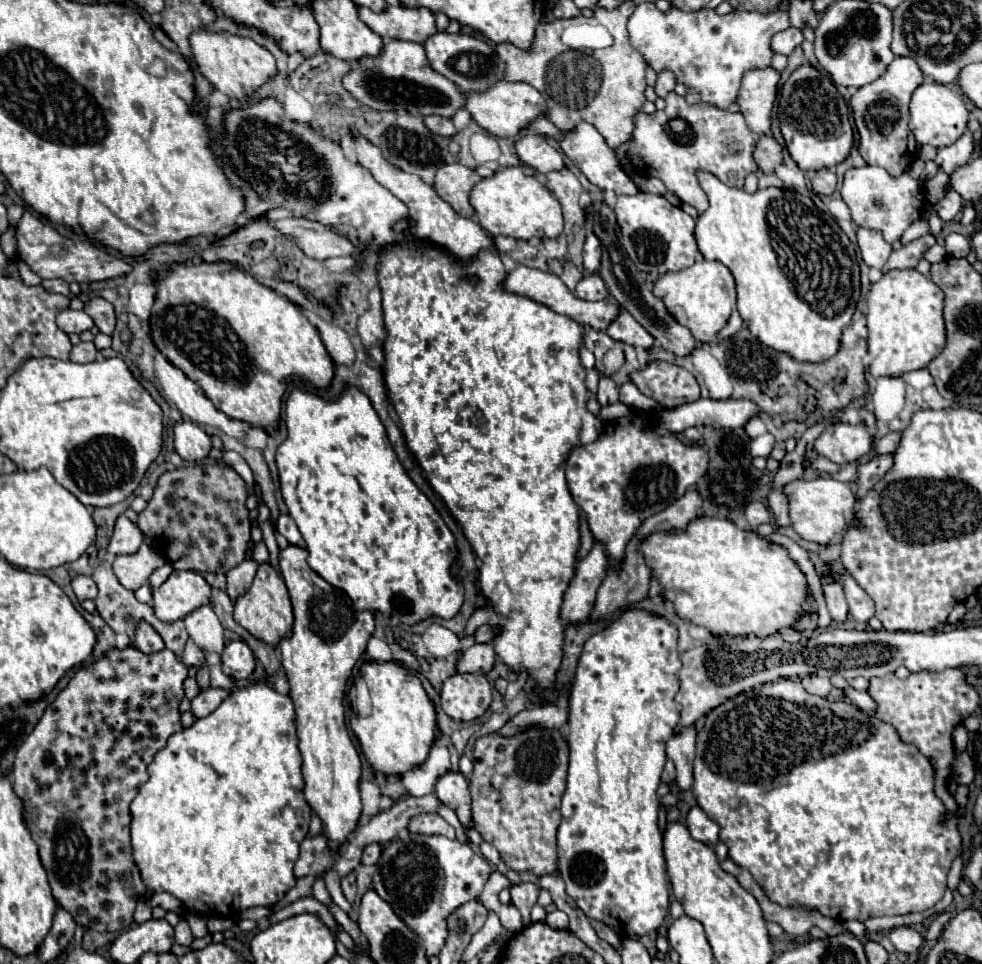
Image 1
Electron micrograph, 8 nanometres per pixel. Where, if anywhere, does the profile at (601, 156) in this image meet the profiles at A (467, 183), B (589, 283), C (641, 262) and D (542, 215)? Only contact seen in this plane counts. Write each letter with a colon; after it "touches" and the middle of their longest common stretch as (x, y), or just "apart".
A: apart
B: apart
C: touches (628, 195)
D: apart

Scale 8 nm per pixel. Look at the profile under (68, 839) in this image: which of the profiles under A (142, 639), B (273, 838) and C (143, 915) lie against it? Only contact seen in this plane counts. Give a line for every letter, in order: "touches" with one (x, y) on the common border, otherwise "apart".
A: touches (146, 652)
B: touches (137, 793)
C: touches (134, 910)

